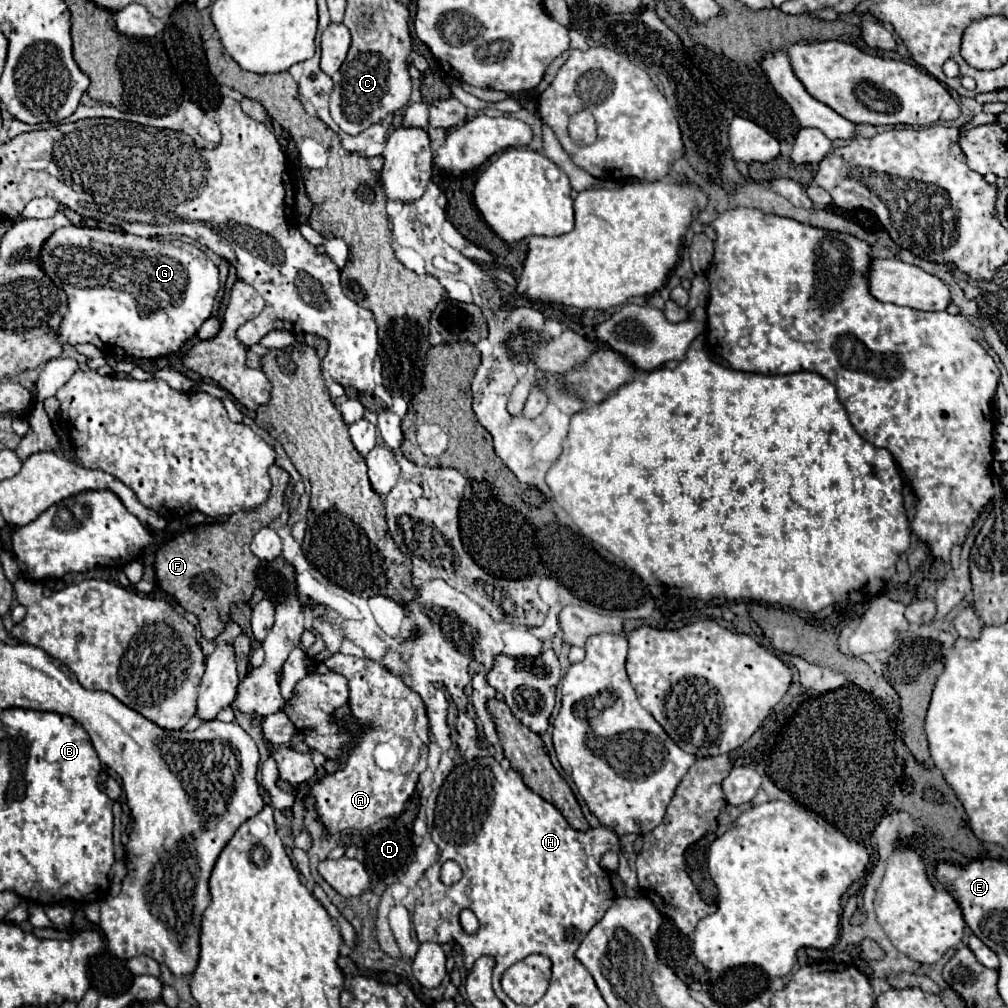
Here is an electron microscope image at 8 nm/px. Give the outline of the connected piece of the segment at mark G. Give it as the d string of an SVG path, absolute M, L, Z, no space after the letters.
M68 225L68 227L56 229L56 233L52 233L52 237L48 237L48 241L44 241L44 249L40 249L38 263L40 263L40 269L44 269L44 273L48 273L52 283L68 295L68 311L62 317L60 327L56 329L56 335L60 337L60 341L68 343L68 345L90 343L90 345L102 349L104 353L118 355L118 357L122 355L122 357L134 357L134 359L158 359L158 357L164 357L164 355L180 349L188 339L192 339L196 335L200 325L210 317L214 297L220 289L220 285L218 285L218 267L196 245L176 241L176 239L164 241L164 239L156 239L156 237L136 237L136 235L130 235L130 233L124 233L124 231L106 231L106 229L98 229L98 227Z

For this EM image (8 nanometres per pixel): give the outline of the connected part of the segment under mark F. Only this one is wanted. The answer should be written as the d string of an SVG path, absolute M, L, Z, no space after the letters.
M270 467L274 487L264 505L256 509L234 513L226 523L204 523L192 531L176 535L164 543L156 555L156 577L160 587L176 597L176 601L200 621L200 631L206 639L216 639L230 621L230 605L236 601L250 601L256 581L254 573L260 559L250 551L252 535L270 525L282 511L284 489L288 485L288 473L280 467Z

